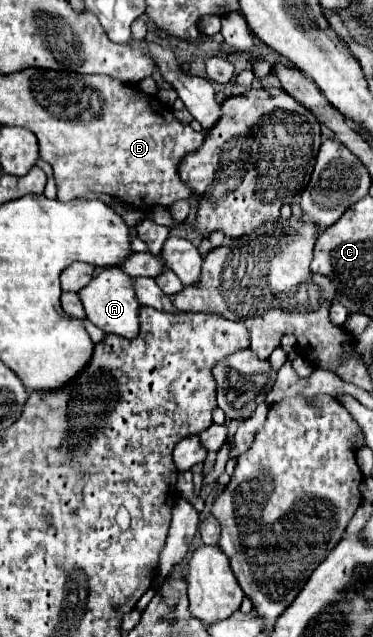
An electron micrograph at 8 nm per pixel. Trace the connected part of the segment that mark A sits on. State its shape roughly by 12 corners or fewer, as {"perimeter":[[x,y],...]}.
{"perimeter":[[104,269],[78,295],[86,319],[134,339],[140,303],[134,277]]}

